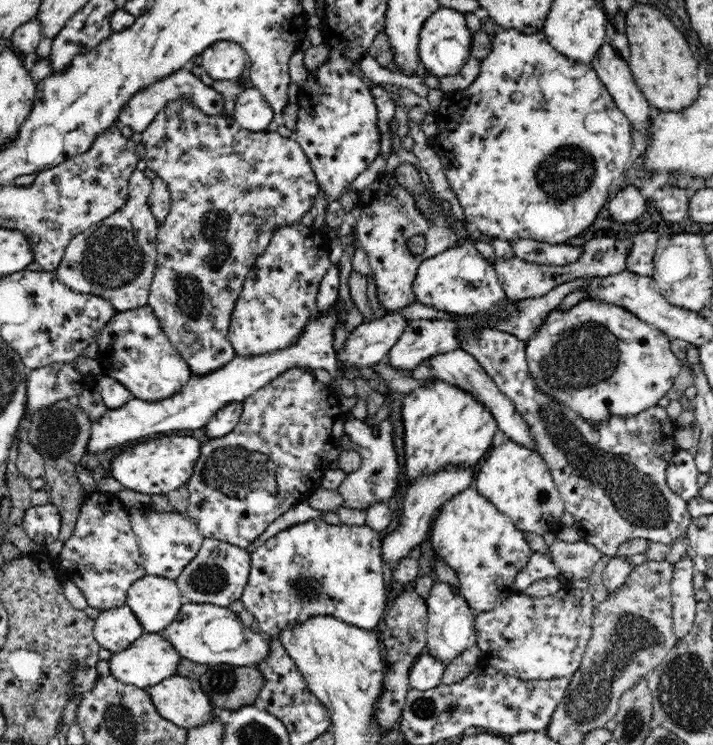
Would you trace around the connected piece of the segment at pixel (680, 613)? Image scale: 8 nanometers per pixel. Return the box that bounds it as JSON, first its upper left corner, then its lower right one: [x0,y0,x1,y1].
[672,552,697,640]

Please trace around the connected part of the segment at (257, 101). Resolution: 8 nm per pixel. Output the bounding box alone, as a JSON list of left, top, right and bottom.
[233,87,275,131]

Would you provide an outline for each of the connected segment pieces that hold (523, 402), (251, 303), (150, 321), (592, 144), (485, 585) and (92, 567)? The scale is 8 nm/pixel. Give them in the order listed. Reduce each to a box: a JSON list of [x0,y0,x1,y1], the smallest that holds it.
[[458,328,693,558],[229,222,331,356],[97,305,191,401],[433,29,632,244],[428,486,533,612],[57,490,146,610]]

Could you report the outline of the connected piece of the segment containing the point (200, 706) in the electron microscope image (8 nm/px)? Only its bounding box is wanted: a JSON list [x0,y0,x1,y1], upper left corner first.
[148,674,215,729]

